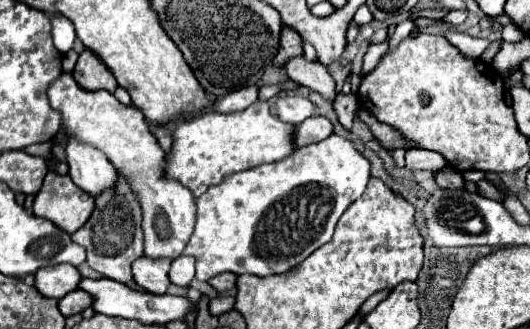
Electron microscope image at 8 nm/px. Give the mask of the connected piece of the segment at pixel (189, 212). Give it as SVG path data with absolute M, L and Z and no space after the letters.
M64 72L48 88L50 106L60 112L60 128L66 132L66 140L82 140L106 154L120 176L132 186L142 206L142 228L144 228L144 254L148 258L176 258L182 254L188 238L194 230L196 200L190 190L166 176L166 156L154 138L144 112L136 106L126 106L112 92L106 90L84 90L78 86L70 72Z

